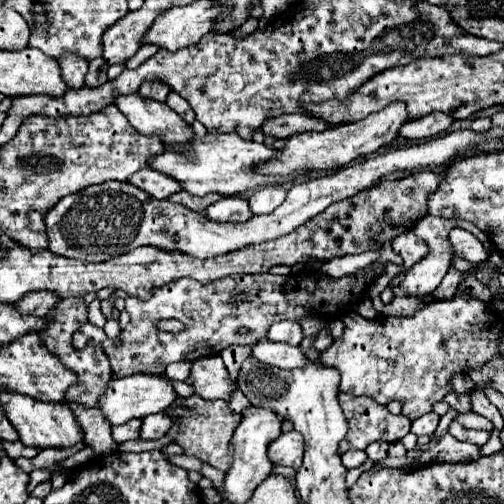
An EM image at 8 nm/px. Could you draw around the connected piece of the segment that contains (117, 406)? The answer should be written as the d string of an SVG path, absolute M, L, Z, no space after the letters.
M129 375L129 377L119 377L119 379L111 379L105 393L99 397L97 407L101 409L103 417L111 423L111 425L123 425L131 419L141 419L145 415L151 413L159 413L163 409L167 409L173 399L177 397L177 393L171 387L171 381L163 375Z

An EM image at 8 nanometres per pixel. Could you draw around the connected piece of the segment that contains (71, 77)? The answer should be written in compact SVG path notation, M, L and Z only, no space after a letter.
M67 53L63 57L59 57L59 65L65 71L65 83L75 89L75 87L83 87L83 77L87 73L87 59L79 57L77 53Z

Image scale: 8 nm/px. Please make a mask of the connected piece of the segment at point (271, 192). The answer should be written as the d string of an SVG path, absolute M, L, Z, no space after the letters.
M271 185L271 187L261 187L249 197L249 207L253 215L263 215L271 213L285 201L287 191L281 185Z

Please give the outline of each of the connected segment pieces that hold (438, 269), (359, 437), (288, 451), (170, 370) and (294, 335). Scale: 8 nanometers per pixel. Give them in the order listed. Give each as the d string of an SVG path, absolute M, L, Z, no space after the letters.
M425 215L425 217L415 225L413 233L415 233L417 237L421 237L421 239L427 241L427 245L429 245L429 255L427 255L423 261L415 263L411 269L405 271L405 279L403 279L403 283L399 285L405 295L409 295L409 297L427 297L427 295L431 295L431 293L439 287L441 279L445 277L447 269L451 267L451 257L453 257L453 251L451 251L451 245L449 245L448 241L449 231L454 227L463 226L476 227L473 223L468 221L456 221L455 219L433 217L433 215Z
M339 393L339 403L341 403L341 409L349 423L349 431L343 437L343 441L339 443L339 455L343 455L345 451L351 451L351 449L365 449L373 441L395 443L409 433L411 421L403 413L393 415L391 411L387 411L385 405L379 405L371 397L355 397L355 395L347 395L347 393Z
M289 431L289 433L281 433L273 441L273 445L269 445L269 459L275 465L287 465L299 469L303 461L303 451L305 451L303 435L297 431Z
M171 363L165 371L165 375L169 379L179 379L179 381L187 381L189 377L189 369L191 369L191 363Z
M279 321L279 323L271 325L267 339L289 343L289 345L299 345L303 339L303 331L301 331L301 325L295 321Z

